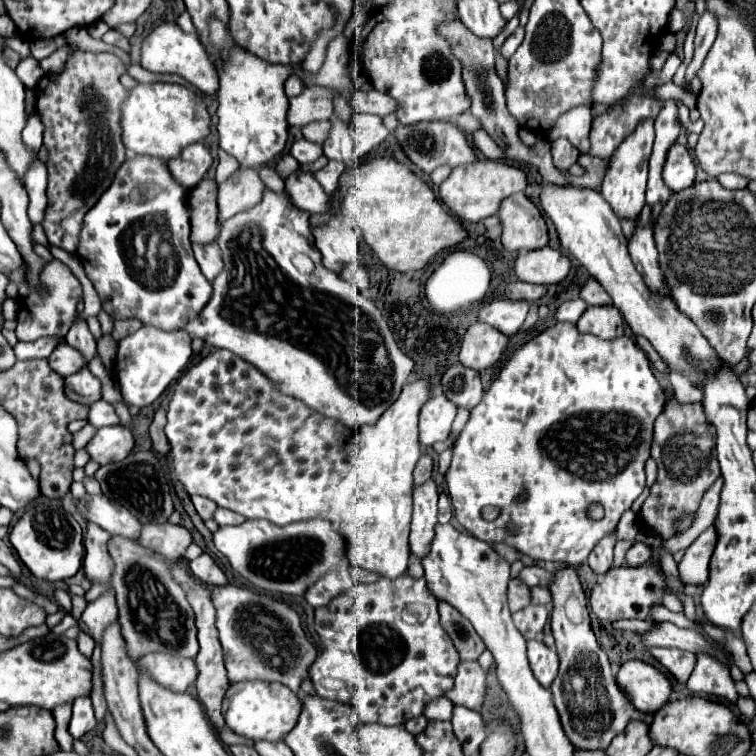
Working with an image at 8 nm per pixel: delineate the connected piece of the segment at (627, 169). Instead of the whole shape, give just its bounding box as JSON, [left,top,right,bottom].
[602,120,654,220]

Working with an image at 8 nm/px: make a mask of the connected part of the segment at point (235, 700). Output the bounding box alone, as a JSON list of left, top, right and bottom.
[222,680,300,740]

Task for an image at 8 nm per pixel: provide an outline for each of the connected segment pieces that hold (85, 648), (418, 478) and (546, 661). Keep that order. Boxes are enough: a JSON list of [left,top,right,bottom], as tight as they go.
[[78,632,94,658],[414,456,432,486],[528,640,558,688]]

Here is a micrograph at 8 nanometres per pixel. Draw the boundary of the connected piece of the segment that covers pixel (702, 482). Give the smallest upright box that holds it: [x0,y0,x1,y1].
[638,396,720,540]

